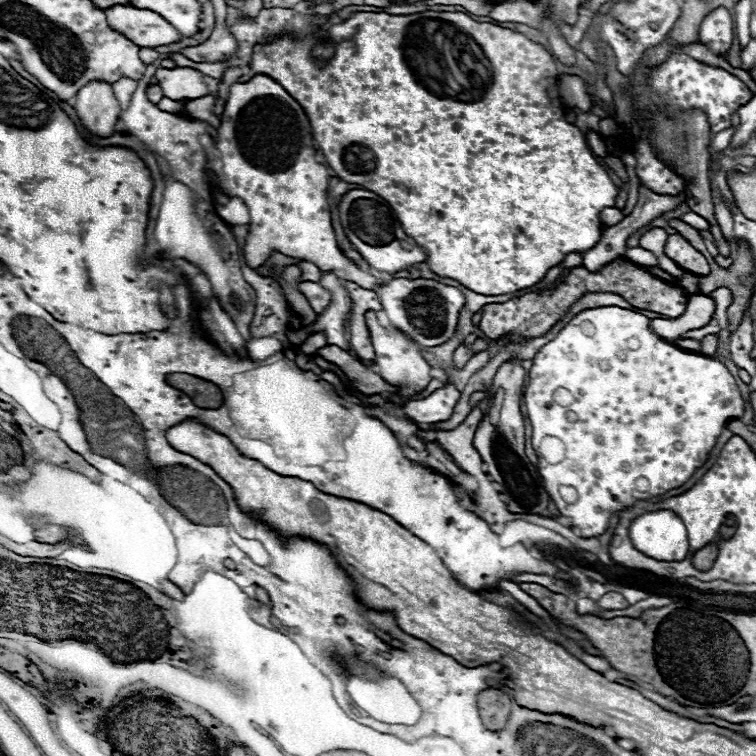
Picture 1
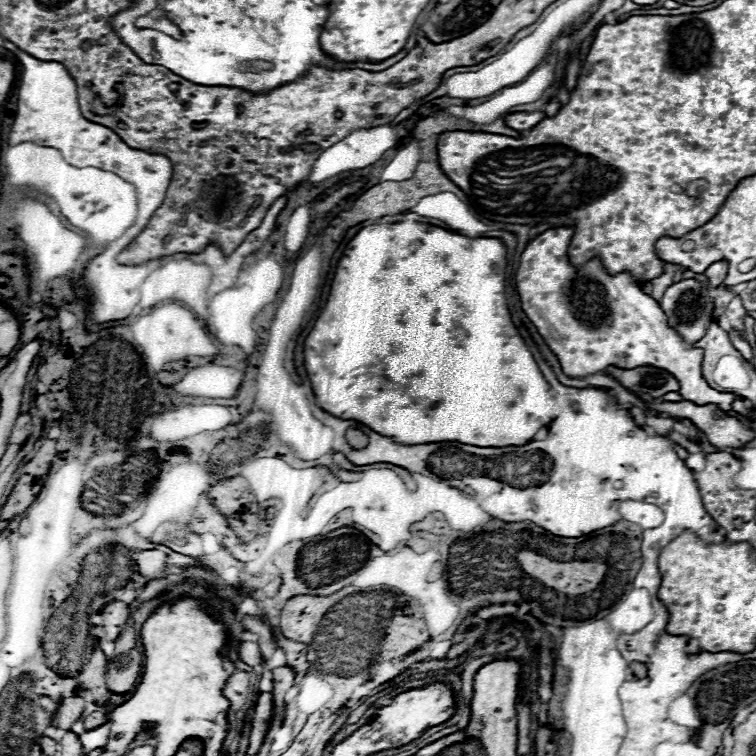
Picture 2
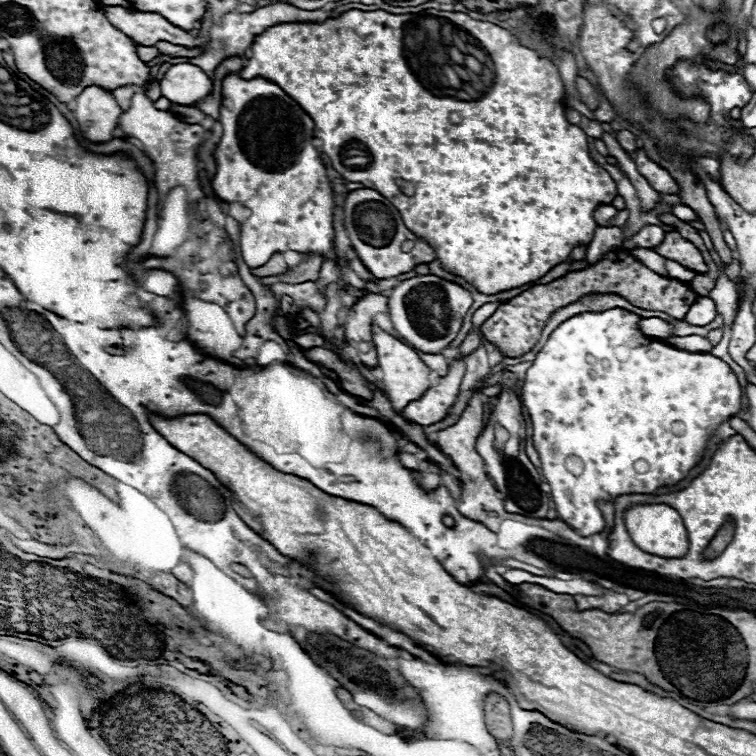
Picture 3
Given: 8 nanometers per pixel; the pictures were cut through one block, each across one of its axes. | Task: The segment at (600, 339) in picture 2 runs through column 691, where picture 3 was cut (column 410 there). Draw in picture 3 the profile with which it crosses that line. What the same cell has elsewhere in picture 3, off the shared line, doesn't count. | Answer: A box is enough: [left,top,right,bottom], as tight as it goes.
[372,324,430,412]

